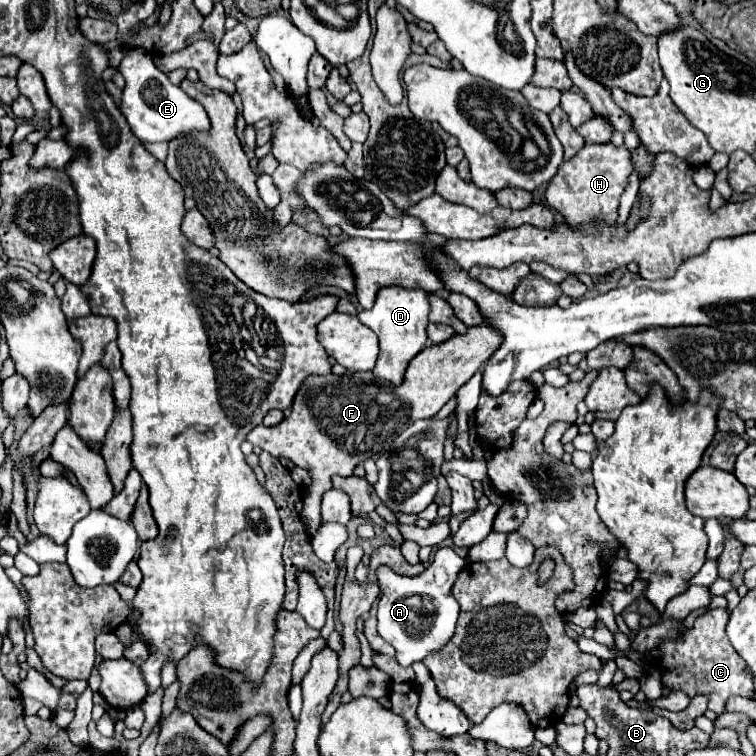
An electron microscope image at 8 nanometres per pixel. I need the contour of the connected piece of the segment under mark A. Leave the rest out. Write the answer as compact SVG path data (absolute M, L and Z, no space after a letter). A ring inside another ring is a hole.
M438 548L434 562L418 576L400 576L388 566L378 566L378 584L380 600L377 604L377 631L386 642L396 648L396 660L400 666L410 666L416 660L422 660L426 654L440 650L450 636L458 620L460 606L452 598L450 588L456 582L458 572L466 566L466 560L454 552L454 548Z

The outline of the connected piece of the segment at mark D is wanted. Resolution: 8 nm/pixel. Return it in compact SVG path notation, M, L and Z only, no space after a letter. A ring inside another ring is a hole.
M400 286L382 288L376 296L376 304L372 306L372 310L362 310L356 314L360 318L360 322L366 324L368 328L372 328L380 340L378 362L372 370L372 374L376 378L384 378L384 380L392 382L394 386L402 384L408 362L424 348L424 342L428 338L426 326L428 326L428 312L430 312L426 294L428 292L420 290L420 288L412 288L412 290L400 288Z

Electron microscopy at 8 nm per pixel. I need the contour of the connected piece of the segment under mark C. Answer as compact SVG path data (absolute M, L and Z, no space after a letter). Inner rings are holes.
M712 610L704 616L698 616L694 628L686 630L682 638L674 642L662 642L658 646L666 658L666 672L662 684L666 684L670 690L682 690L688 696L708 694L710 696L708 708L716 714L724 712L724 704L732 694L752 698L754 692L752 678L744 672L746 662L742 662L742 658L732 648L726 636L726 622L728 622L726 610Z

